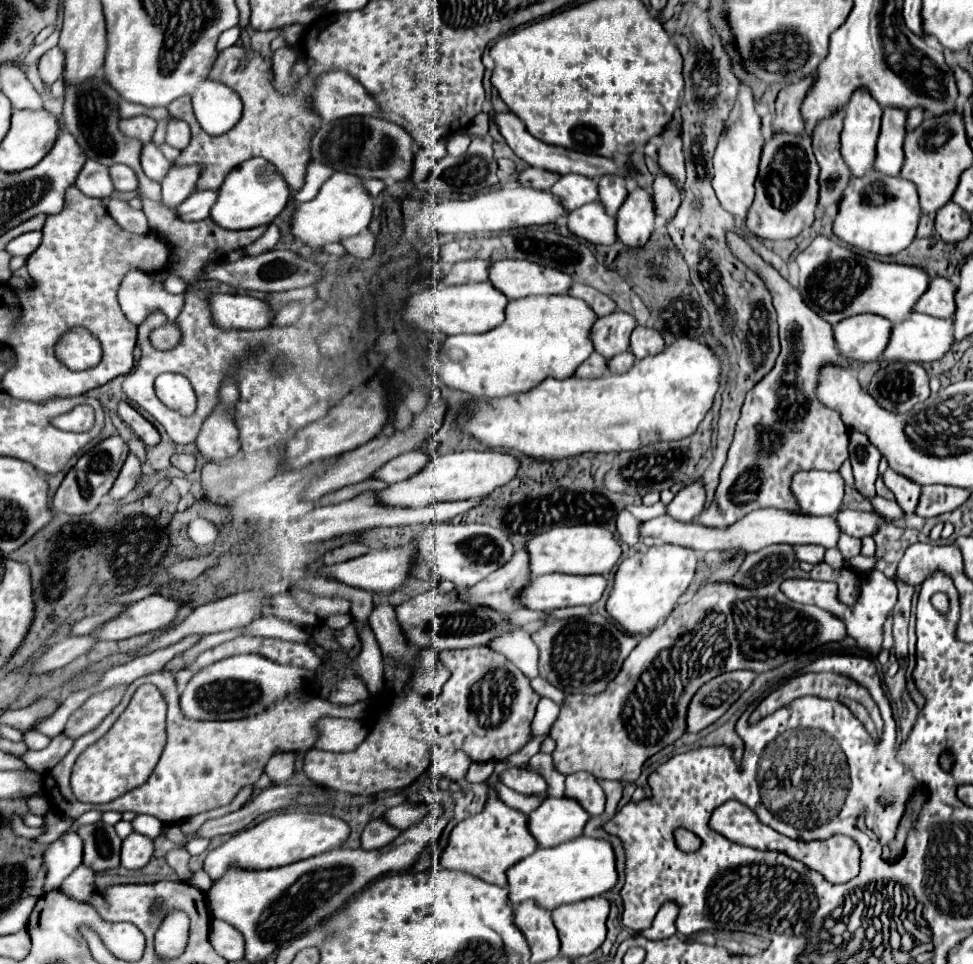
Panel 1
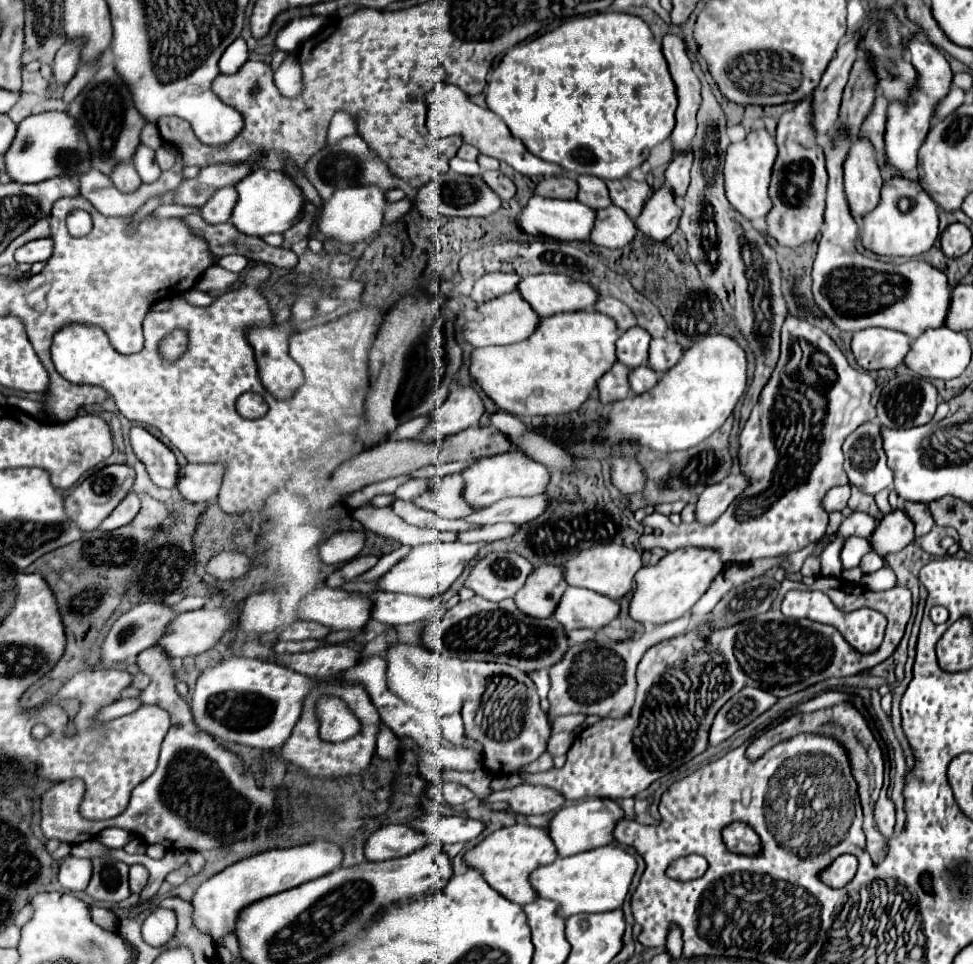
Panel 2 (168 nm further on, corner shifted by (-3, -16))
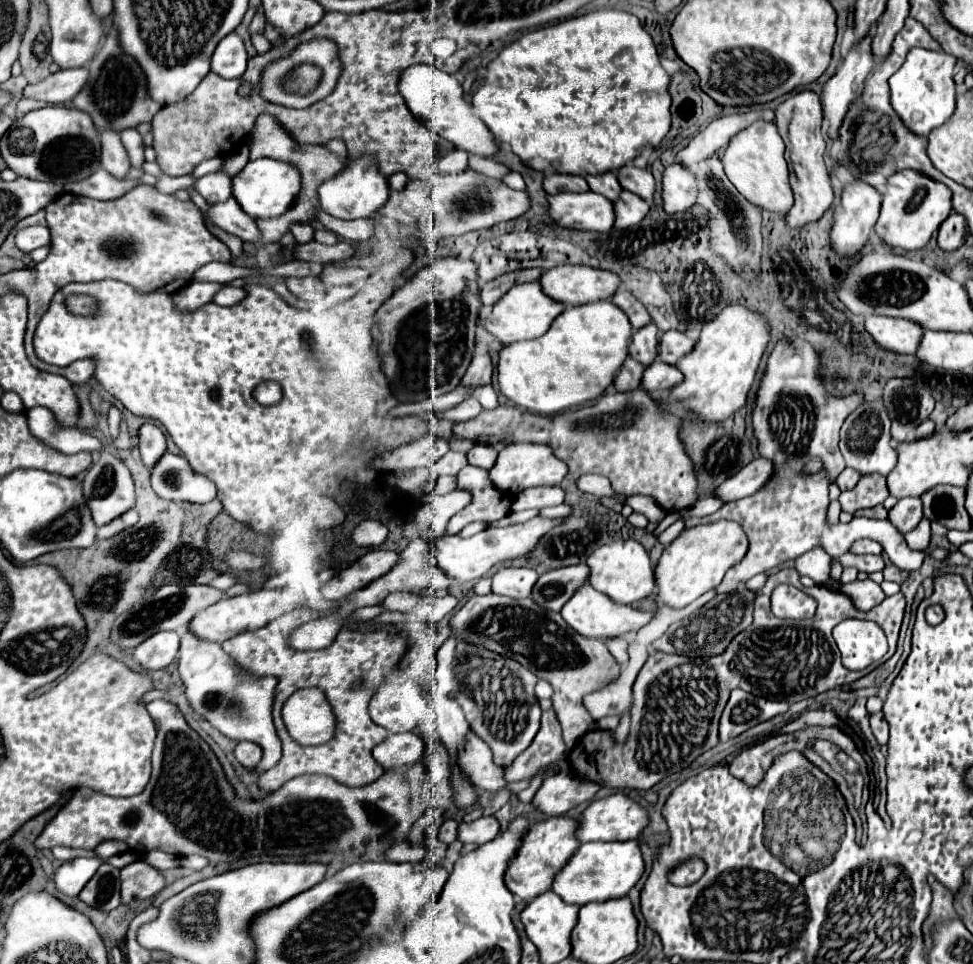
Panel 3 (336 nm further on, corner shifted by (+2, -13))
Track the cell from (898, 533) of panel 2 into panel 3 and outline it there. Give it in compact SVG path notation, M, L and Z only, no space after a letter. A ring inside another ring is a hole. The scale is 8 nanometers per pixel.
M900 499L890 511L888 511L888 519L892 521L894 527L898 527L898 531L902 535L906 535L908 531L912 531L920 519L922 519L922 501L920 499Z

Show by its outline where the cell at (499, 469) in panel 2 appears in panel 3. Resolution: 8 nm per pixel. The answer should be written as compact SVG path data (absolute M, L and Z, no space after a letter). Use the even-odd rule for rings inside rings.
M510 443L510 445L506 445L506 447L498 453L498 459L496 459L494 467L488 471L488 477L490 477L492 485L494 485L498 491L502 491L502 493L512 493L512 505L514 505L514 497L518 497L516 493L522 493L522 489L530 489L530 487L536 487L536 485L560 485L560 481L564 479L566 473L568 473L566 463L560 461L560 459L552 453L552 449L550 449L548 445Z

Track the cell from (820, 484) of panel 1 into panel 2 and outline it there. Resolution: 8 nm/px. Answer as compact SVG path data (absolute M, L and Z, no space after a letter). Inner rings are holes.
M851 484L835 486L835 488L831 488L831 492L823 498L823 506L827 508L827 512L833 512L833 510L843 510L843 508L847 506L849 496L851 496Z

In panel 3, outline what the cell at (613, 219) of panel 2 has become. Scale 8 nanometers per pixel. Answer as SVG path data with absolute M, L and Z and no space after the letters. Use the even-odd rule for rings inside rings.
M622 191L618 201L614 201L614 227L616 229L626 229L630 225L638 225L638 221L642 221L642 217L648 213L650 205L646 201L642 201L638 195L634 193L626 193Z

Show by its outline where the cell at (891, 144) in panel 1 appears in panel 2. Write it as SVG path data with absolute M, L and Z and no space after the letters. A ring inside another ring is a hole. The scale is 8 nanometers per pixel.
M913 38L909 44L911 64L917 72L915 86L907 100L891 100L887 110L887 132L885 132L885 154L889 162L901 172L901 176L911 176L917 166L917 152L931 128L931 120L935 116L937 104L949 94L953 72L947 58L929 42Z

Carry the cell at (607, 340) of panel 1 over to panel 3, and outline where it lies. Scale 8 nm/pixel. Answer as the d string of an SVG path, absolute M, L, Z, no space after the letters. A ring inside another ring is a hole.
M654 323L632 333L628 349L630 357L640 361L642 365L650 365L656 359L656 353L658 353L658 327Z

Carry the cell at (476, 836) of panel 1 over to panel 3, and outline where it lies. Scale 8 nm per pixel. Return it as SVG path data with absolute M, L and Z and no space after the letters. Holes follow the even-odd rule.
M550 817L546 821L534 823L522 837L518 853L510 859L510 865L504 873L504 883L510 889L510 893L514 893L520 901L532 901L540 893L548 891L554 873L558 873L558 869L564 867L564 863L580 845L574 839L574 829L576 821L572 817Z

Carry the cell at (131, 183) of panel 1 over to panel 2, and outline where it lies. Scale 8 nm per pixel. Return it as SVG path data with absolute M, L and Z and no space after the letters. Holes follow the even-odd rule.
M119 162L113 170L115 172L111 172L111 180L117 188L121 188L121 192L133 192L141 186L141 178L131 162Z

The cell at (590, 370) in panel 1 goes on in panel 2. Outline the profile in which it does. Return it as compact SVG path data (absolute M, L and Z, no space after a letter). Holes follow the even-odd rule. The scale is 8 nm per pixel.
M617 362L611 372L607 372L603 376L603 380L599 380L599 400L603 404L613 404L617 400L623 400L631 394L631 386L629 386L629 372L631 368Z

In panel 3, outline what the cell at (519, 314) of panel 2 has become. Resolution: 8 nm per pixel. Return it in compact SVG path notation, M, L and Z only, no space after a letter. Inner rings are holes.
M526 283L526 285L514 285L498 305L494 305L492 315L490 315L490 333L496 335L504 345L524 341L524 339L536 339L544 335L554 321L558 313L562 313L564 305L546 297L540 289L538 283Z

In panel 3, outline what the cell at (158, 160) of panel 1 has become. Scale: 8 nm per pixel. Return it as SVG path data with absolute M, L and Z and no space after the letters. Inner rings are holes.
M124 129L120 133L120 137L122 137L122 145L130 157L132 167L142 169L142 165L144 165L144 143L142 143L140 133L136 129Z

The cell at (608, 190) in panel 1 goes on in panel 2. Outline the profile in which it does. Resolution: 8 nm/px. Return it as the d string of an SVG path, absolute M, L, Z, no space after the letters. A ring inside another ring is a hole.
M623 178L623 180L611 180L607 182L607 188L611 192L611 200L615 206L623 208L633 220L641 214L645 200L649 198L649 184L647 182L637 182L633 178Z

